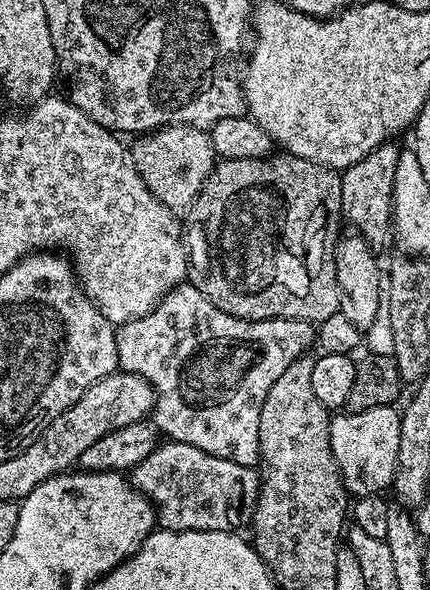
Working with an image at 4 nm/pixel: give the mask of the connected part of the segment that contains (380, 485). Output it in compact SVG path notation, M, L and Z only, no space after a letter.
M391 405L338 413L330 421L330 448L334 454L334 462L347 484L358 494L366 497L369 491L382 491L394 481L398 456L401 449L400 433L402 432L402 416L399 408Z

